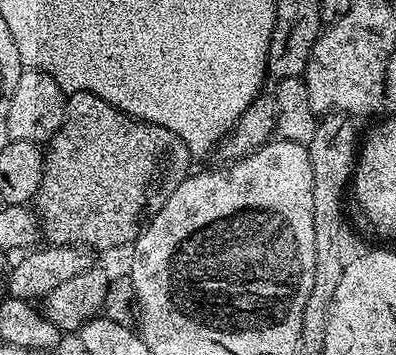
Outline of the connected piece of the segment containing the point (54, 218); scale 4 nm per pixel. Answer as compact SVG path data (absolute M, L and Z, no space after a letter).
M70 92L61 129L43 152L43 180L33 200L42 238L57 247L85 247L96 252L134 244L161 205L169 201L173 189L187 178L191 162L193 156L177 133L129 117L93 93Z

